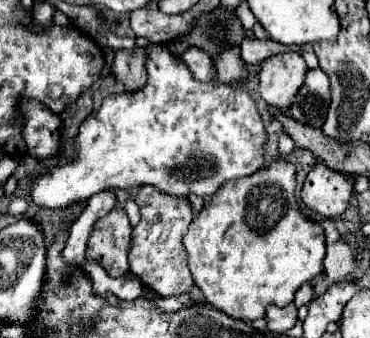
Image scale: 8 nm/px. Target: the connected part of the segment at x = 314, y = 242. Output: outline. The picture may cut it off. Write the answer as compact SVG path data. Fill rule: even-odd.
M272 162L272 164L266 164L264 168L260 168L260 172L254 172L254 176L246 176L244 180L230 180L228 184L224 184L224 188L220 188L220 192L216 192L216 196L212 196L210 202L192 220L192 224L188 228L188 234L184 236L182 244L188 252L188 268L192 272L194 284L202 290L208 304L212 304L214 308L220 308L220 312L224 312L232 318L250 322L250 320L256 320L256 318L264 318L264 312L266 312L268 304L276 304L276 306L290 304L294 300L296 290L322 272L322 260L324 260L324 254L326 254L324 230L318 222L312 222L310 218L306 218L302 214L300 204L296 202L296 196L294 196L294 188L296 188L296 168L292 168L290 162Z

